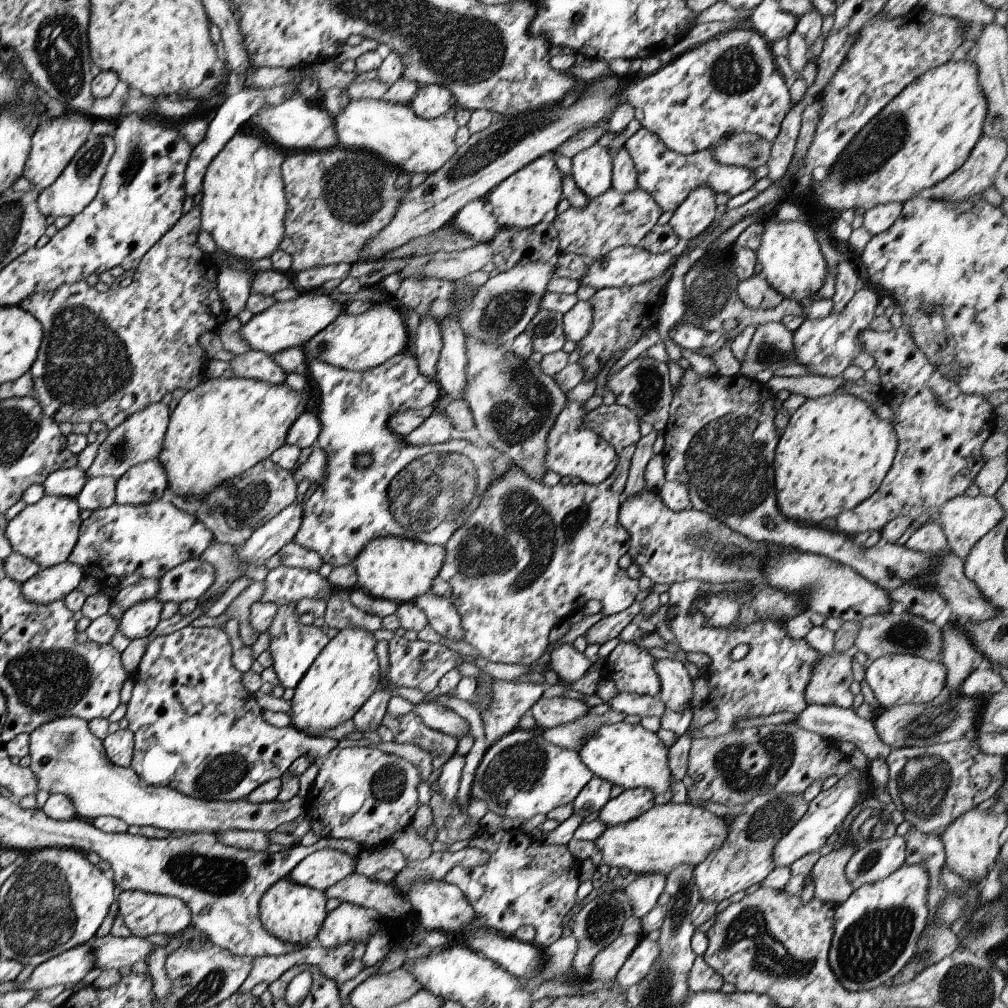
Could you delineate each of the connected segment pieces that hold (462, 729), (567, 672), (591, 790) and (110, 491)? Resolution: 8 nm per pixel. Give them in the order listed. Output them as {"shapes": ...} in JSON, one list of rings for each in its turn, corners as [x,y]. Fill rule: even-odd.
{"shapes":[[[[422,700],[415,706],[414,712],[429,728],[458,740],[469,733],[470,726],[464,718],[434,700]]],[[[556,643],[550,652],[549,668],[561,679],[562,683],[572,683],[583,678],[595,659],[586,658],[573,644]]],[[[594,775],[571,803],[574,813],[585,819],[590,813],[599,812],[611,799],[612,786],[608,780]]],[[[95,477],[88,479],[82,491],[77,495],[79,508],[96,511],[109,508],[116,503],[117,480],[111,477]]]]}

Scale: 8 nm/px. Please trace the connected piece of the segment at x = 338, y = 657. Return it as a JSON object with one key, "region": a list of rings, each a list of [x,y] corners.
{"region":[[[348,626],[329,640],[295,689],[290,711],[292,726],[316,736],[352,719],[381,684],[376,644],[374,634],[358,626]]]}

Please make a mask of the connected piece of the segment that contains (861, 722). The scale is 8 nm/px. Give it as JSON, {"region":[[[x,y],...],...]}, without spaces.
{"region":[[[822,704],[808,705],[808,708],[804,712],[797,714],[796,724],[800,728],[819,734],[821,737],[835,744],[843,741],[854,743],[856,748],[865,754],[869,763],[877,758],[887,760],[890,752],[892,752],[892,748],[880,740],[880,736],[878,736],[876,727],[872,724],[872,721],[860,718],[852,707],[845,709],[835,704],[832,706],[830,704],[828,706]]]}

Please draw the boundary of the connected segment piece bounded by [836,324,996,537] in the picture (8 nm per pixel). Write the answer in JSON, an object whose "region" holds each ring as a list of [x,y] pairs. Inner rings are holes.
{"region":[[[903,324],[898,329],[888,332],[866,329],[860,332],[858,342],[862,344],[862,352],[870,354],[876,360],[874,366],[879,370],[879,390],[892,395],[888,405],[892,408],[894,416],[889,421],[894,426],[898,448],[892,468],[880,484],[880,488],[856,508],[842,512],[836,517],[837,530],[846,532],[851,537],[868,531],[881,532],[887,522],[898,517],[914,521],[922,513],[930,510],[933,510],[930,520],[934,520],[940,507],[943,507],[948,500],[964,495],[968,487],[975,483],[975,478],[986,461],[982,447],[993,433],[996,421],[994,407],[985,396],[964,394],[954,382],[942,376],[940,371],[932,366],[924,352],[920,352],[920,348],[912,340],[908,325]]]}

